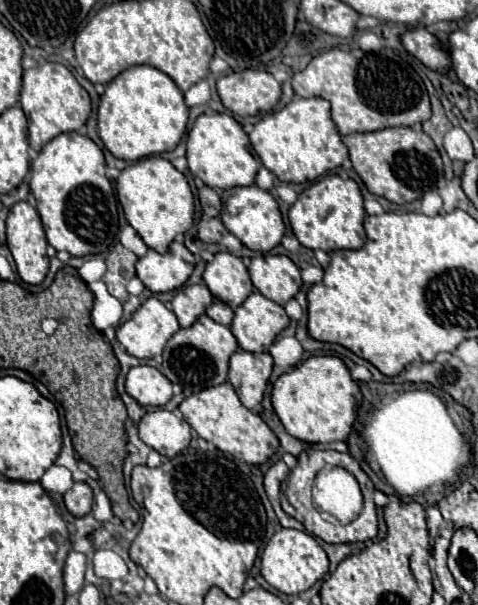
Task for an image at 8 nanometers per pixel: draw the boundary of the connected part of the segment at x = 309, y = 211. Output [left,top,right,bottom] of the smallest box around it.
[289,174,367,252]

